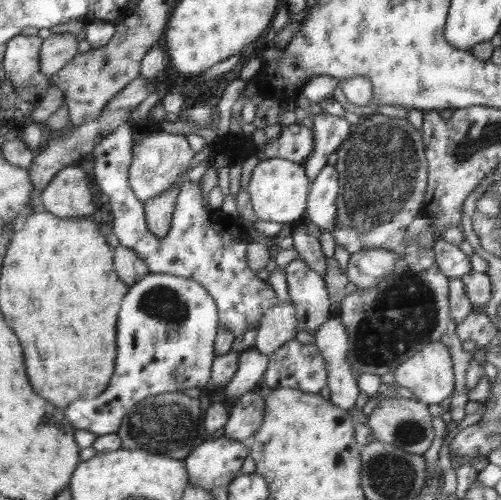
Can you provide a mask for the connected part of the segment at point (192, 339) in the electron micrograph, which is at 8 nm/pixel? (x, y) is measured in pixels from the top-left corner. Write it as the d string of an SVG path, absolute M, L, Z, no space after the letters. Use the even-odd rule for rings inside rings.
M149 272L137 284L130 286L121 303L118 316L118 362L114 376L106 392L95 399L79 399L71 403L65 413L71 419L75 431L86 430L97 436L117 433L124 417L136 404L150 396L159 396L166 392L180 392L184 389L203 387L209 383L211 363L216 353L213 349L217 335L217 309L212 294L198 281L188 277L179 277L171 273Z

